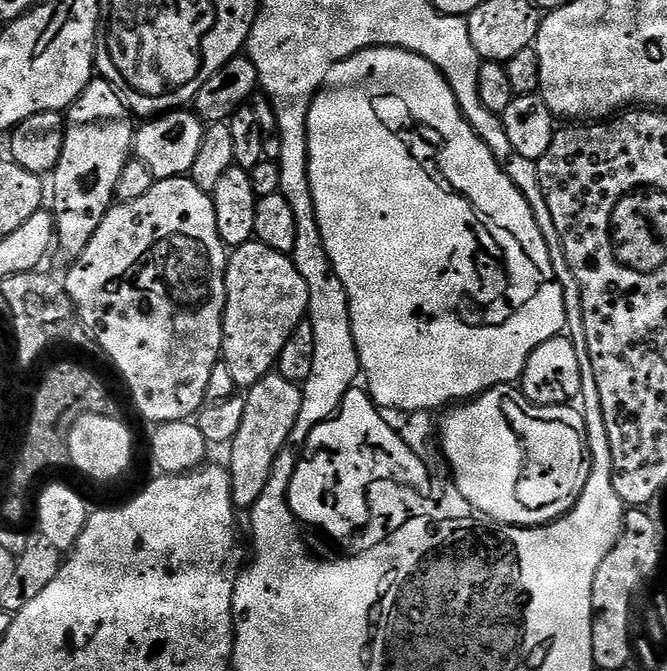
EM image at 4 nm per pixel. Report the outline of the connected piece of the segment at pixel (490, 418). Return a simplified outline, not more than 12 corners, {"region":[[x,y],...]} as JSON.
{"region":[[515,387],[450,410],[452,479],[493,523],[566,515],[583,415]]}

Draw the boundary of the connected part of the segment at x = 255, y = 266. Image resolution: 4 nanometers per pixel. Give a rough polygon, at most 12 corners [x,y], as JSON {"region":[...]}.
{"region":[[289,253],[229,255],[223,367],[240,390],[275,369],[309,315]]}

